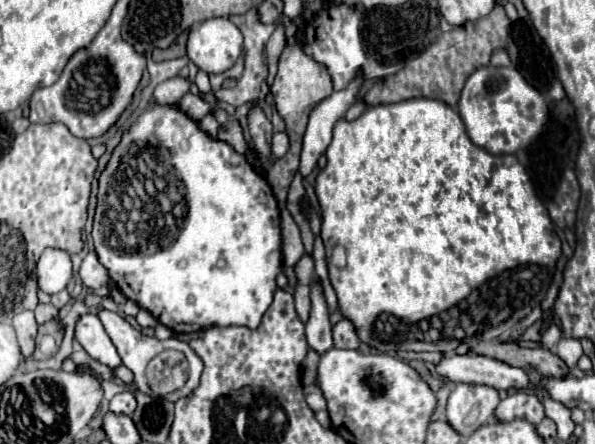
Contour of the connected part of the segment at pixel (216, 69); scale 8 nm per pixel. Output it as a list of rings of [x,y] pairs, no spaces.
[[[227,17],[207,19],[189,33],[187,55],[205,73],[223,73],[243,51],[243,35]]]

